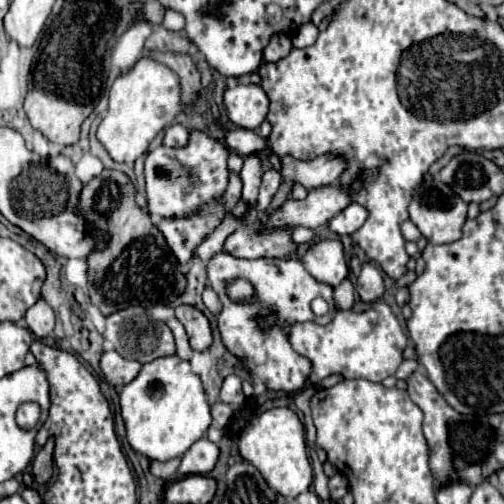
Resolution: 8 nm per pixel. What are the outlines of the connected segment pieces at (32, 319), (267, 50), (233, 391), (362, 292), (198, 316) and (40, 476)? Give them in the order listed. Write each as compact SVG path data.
M38 299L36 305L32 305L28 311L26 311L26 325L28 329L36 335L36 337L48 337L54 329L54 321L56 321L56 315L54 311L48 307L48 303L44 299Z
M280 33L280 35L274 35L270 39L270 43L264 47L264 61L280 61L282 57L286 57L292 49L292 41L288 35Z
M230 375L224 379L224 385L220 389L220 401L228 405L242 405L244 403L244 393L242 393L242 379L238 375Z
M364 263L362 265L362 273L358 277L356 291L358 291L358 295L364 303L376 301L384 295L384 279L382 279L380 269L374 263Z
M180 305L174 309L174 315L184 325L194 351L206 351L212 345L212 331L204 313L200 313L196 307Z
M50 437L46 445L36 453L32 463L32 475L36 483L46 483L52 477L52 453L54 453L54 439Z

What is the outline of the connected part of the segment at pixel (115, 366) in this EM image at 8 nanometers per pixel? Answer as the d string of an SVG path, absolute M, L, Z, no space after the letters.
M106 351L100 359L100 369L112 387L122 387L140 373L142 365L138 361L128 361L120 357L116 351Z

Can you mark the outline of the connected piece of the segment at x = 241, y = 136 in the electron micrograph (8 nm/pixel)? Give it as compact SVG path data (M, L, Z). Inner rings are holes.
M226 129L224 131L224 145L230 151L238 153L240 157L258 155L268 147L266 139L262 139L256 131L250 131L250 129Z

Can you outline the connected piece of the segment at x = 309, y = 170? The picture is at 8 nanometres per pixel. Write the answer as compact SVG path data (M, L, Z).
M320 155L312 161L298 161L294 157L282 159L282 185L272 199L272 209L282 205L290 197L290 185L302 183L306 189L338 183L340 175L348 167L346 159L340 155Z

